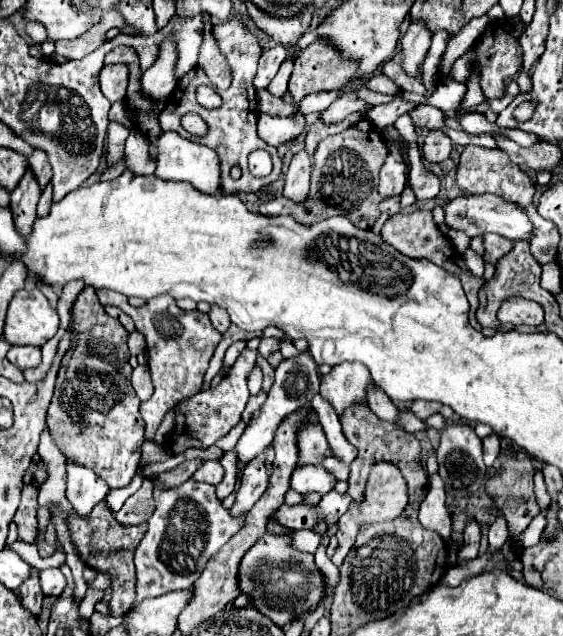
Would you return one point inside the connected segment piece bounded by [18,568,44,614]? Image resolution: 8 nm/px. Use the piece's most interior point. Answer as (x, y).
(30, 593)

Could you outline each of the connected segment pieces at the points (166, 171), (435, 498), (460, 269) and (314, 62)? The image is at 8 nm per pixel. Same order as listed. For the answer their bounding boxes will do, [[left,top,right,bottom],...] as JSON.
[[154,130,220,194],[420,472,460,552],[382,210,484,331],[290,38,356,102]]

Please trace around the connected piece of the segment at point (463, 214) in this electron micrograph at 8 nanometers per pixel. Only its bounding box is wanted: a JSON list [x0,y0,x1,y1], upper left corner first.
[444,194,532,240]

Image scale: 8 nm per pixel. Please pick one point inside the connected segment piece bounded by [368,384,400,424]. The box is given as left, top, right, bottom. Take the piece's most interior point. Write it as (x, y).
(378, 402)

